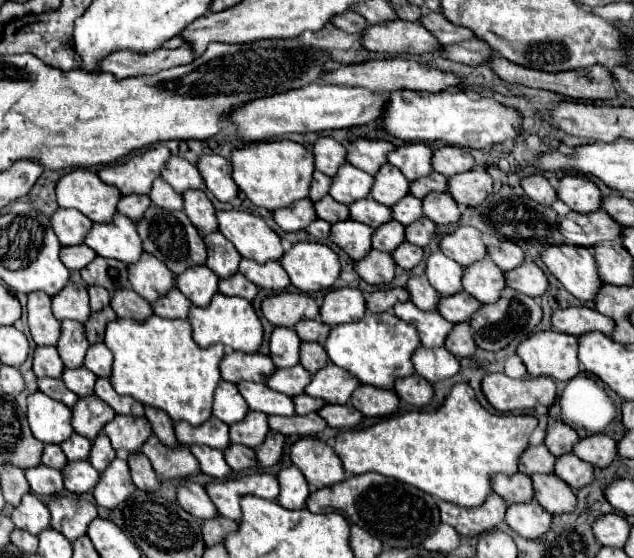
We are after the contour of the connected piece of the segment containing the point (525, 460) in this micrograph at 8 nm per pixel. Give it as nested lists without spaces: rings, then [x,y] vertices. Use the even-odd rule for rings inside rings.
[[[530,444],[526,448],[526,452],[522,452],[522,456],[518,460],[518,470],[522,474],[528,474],[528,476],[532,476],[536,472],[550,474],[554,470],[554,460],[556,458],[548,452],[548,448],[544,444],[540,444],[540,446]]]

